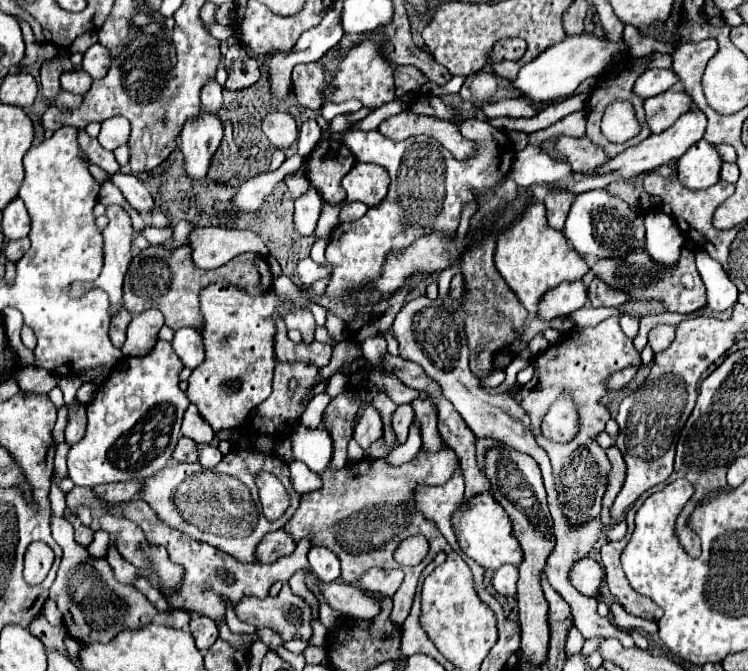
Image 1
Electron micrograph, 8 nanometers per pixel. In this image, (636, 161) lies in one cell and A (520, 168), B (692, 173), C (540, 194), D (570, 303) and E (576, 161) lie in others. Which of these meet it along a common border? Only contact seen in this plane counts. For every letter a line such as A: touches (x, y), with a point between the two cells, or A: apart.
A: touches (557, 181)
B: touches (689, 148)
C: touches (559, 190)
D: apart
E: touches (590, 169)

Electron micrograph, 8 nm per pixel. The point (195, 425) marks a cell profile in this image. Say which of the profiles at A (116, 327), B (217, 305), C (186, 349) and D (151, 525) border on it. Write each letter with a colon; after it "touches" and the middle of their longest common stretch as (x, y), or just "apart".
A: apart
B: touches (202, 417)
C: apart
D: apart

